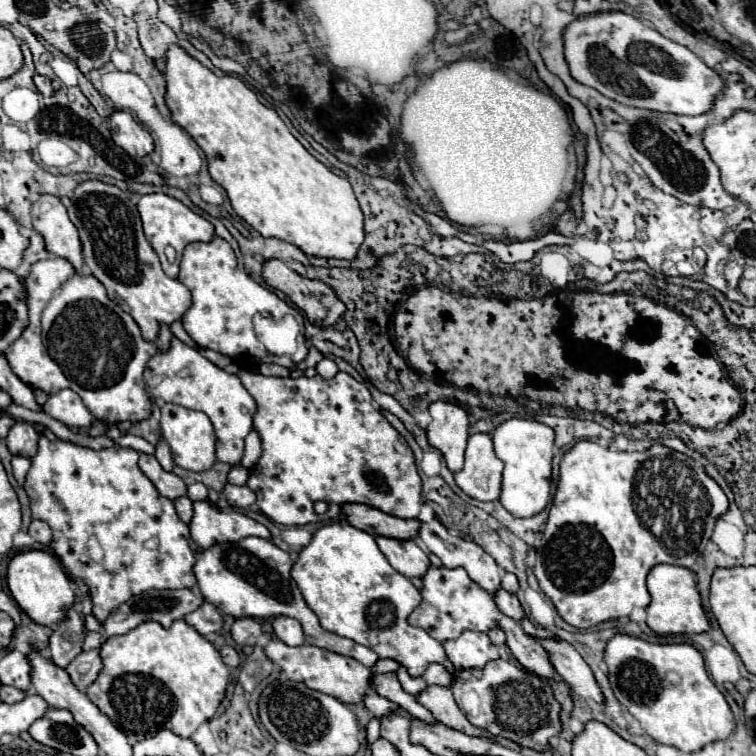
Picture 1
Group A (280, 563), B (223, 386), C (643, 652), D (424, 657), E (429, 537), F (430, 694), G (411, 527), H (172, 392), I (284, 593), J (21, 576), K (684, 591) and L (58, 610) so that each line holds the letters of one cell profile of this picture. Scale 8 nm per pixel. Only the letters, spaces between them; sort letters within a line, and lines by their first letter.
A I
B H
C
D
E
F
G
J L
K

